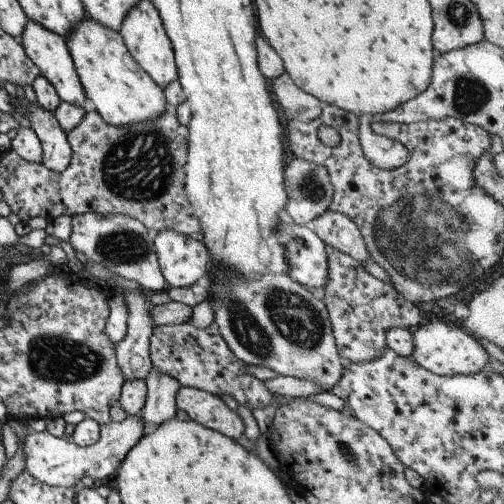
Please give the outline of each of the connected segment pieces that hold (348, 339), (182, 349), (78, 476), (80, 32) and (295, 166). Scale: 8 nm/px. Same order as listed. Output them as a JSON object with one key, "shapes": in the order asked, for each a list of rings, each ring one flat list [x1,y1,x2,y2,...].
{"shapes":[[[326,245,328,254,328,280,324,286,324,305,328,310,330,326,342,358,343,367,352,362,376,360,387,348,386,332,392,328,412,328,422,324,416,304,397,292,390,283,382,282,369,274,363,264,352,256]],[[213,321,208,328,199,330,188,323,156,325,150,338,151,366,158,372,178,380,181,387,190,387,222,398,230,395,239,405,250,410,265,409,273,402,272,393,258,378,246,372,246,366,228,348]],[[141,414,128,416,122,422,110,422,100,425,100,439,94,445,80,447,74,442,66,442,62,438,56,438,50,432,35,432,30,430,26,440,24,440,24,462,25,470,30,472,36,480,44,482,49,486,71,488,84,477,93,478,99,483,101,480,110,478,116,470,120,469,124,458,128,452,138,444,140,438,148,430,144,426]],[[86,17,78,22,78,26,72,30,65,42,90,107,98,112,104,122,122,128,164,116,168,106,164,89,132,58,120,32,104,28,102,24]],[[300,158,286,164,284,188,288,194,286,217,298,226,307,226,327,211,334,194,328,172]]]}

